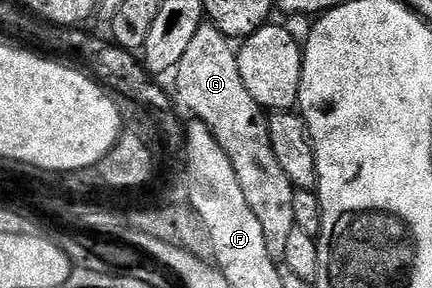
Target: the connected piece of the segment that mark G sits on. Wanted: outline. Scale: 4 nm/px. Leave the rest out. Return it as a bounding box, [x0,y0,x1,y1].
[176,22,296,261]

